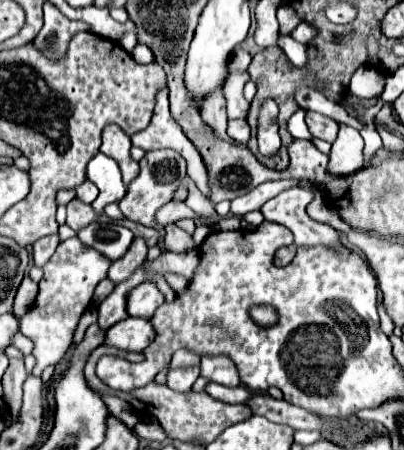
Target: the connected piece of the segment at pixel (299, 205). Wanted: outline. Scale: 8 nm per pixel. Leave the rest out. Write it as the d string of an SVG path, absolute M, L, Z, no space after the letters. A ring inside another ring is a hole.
M295 187L267 201L260 211L265 220L281 223L291 229L291 233L295 235L295 245L339 247L339 233L333 227L313 221L307 215L306 207L312 199L311 191Z

